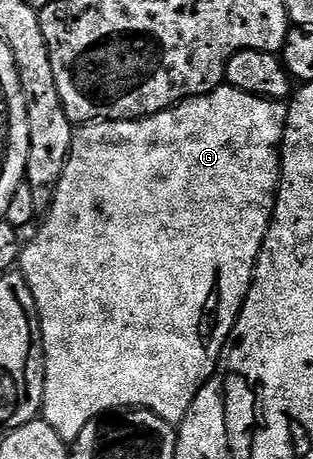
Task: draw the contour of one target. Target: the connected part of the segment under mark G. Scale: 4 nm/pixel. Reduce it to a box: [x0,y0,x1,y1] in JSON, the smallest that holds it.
[18,83,288,443]

